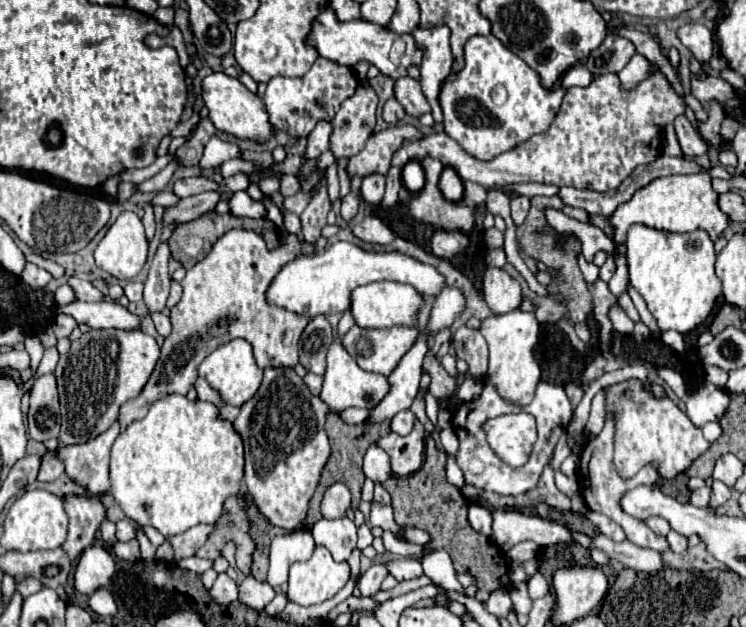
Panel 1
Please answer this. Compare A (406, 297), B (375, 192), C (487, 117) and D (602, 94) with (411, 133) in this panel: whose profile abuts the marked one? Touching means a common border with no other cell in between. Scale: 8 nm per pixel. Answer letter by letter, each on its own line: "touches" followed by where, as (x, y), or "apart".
A: apart
B: touches (375, 173)
C: apart
D: touches (398, 151)

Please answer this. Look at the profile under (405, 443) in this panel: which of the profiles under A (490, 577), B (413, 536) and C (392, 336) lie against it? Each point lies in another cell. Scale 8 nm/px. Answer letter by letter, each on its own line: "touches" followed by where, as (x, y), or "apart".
A: touches (421, 466)
B: apart
C: apart

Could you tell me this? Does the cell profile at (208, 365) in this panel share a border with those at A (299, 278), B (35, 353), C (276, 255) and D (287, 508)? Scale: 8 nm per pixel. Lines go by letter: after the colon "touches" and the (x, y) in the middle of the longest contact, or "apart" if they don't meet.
A: apart
B: apart
C: touches (229, 341)
D: touches (256, 391)

